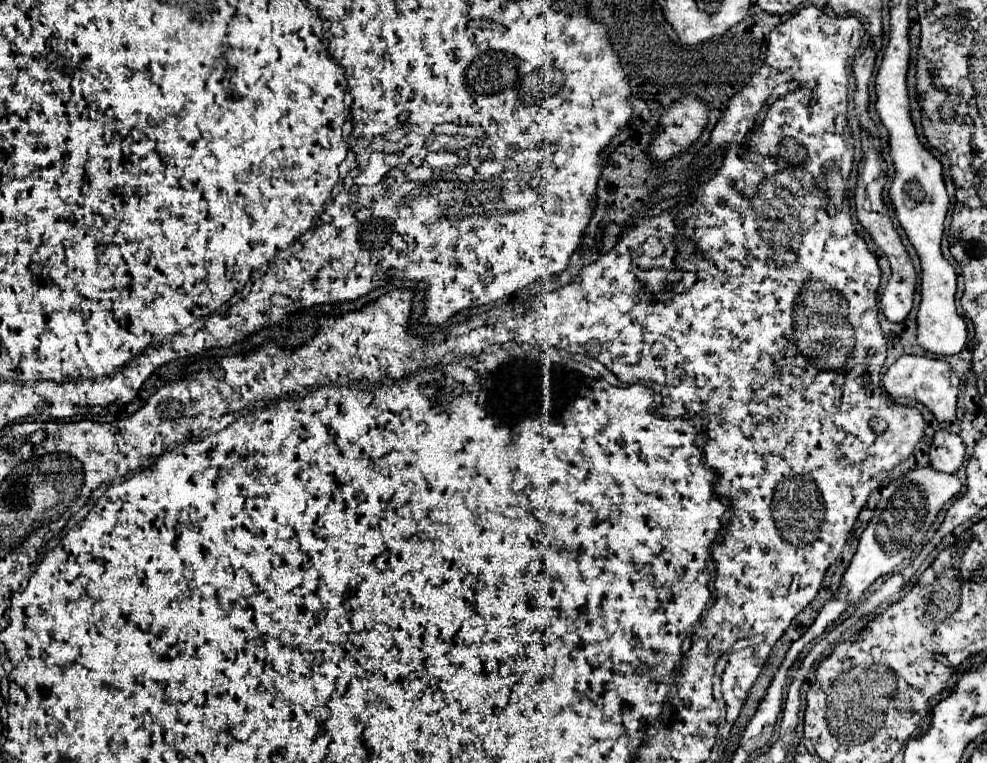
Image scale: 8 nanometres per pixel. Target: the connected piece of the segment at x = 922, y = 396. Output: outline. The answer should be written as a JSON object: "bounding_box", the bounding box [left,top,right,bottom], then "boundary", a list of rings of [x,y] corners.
{"bounding_box":[884,355,960,425],"boundary":[[[904,355],[892,367],[888,367],[884,375],[884,389],[894,401],[900,399],[914,399],[922,403],[938,423],[948,425],[956,419],[956,399],[960,391],[960,379],[956,373],[940,359],[918,357],[918,355]]]}

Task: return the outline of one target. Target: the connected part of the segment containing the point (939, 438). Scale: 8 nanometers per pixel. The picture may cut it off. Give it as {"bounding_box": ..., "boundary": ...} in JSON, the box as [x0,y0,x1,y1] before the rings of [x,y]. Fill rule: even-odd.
{"bounding_box":[930,429,966,473],"boundary":[[[938,429],[930,447],[930,467],[934,467],[934,471],[942,471],[942,473],[958,473],[958,469],[964,463],[964,455],[966,455],[966,445],[964,441],[948,431],[948,429]]]}

